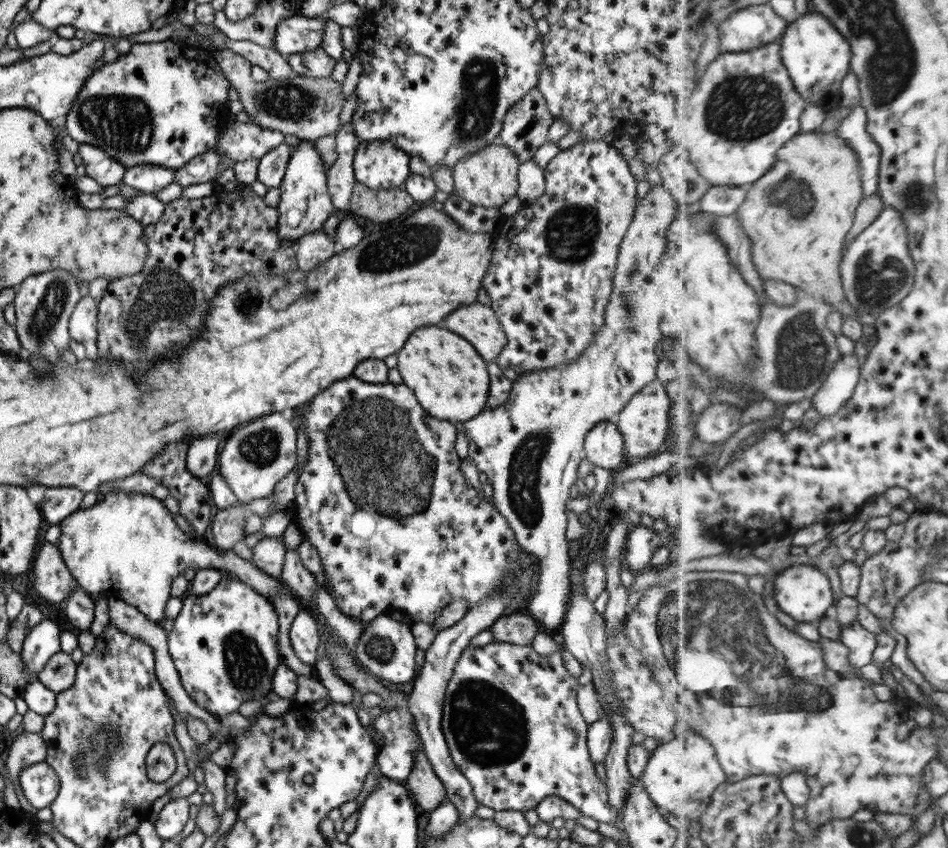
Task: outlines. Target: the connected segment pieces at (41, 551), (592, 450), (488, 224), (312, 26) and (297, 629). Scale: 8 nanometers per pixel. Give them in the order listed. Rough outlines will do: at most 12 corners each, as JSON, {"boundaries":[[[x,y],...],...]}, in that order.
{"boundaries":[[[43,540],[30,571],[36,593],[64,602],[79,588],[58,548]],[[597,423],[585,434],[584,458],[615,471],[623,465],[616,426]],[[449,194],[443,212],[467,232],[492,232],[497,208]],[[293,16],[276,24],[280,55],[313,50],[327,18]],[[304,607],[288,628],[295,656],[307,666],[317,658],[317,620]]]}

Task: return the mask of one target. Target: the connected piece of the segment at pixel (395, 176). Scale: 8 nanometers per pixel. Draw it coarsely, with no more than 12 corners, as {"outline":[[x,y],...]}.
{"outline":[[388,140],[359,142],[354,179],[402,186],[409,158]]}

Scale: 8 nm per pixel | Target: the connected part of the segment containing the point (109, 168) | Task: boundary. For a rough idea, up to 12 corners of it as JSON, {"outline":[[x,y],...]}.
{"outline":[[78,143],[84,175],[101,186],[122,182],[125,167],[96,146]]}

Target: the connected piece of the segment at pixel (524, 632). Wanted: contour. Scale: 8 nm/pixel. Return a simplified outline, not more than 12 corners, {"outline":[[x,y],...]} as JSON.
{"outline":[[526,612],[504,614],[489,630],[493,641],[529,645],[543,631]]}

